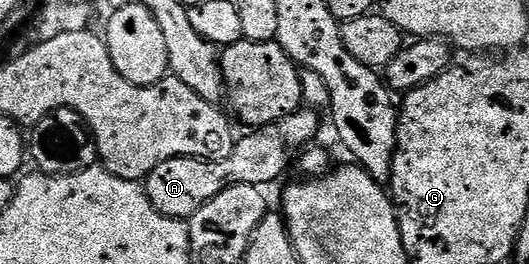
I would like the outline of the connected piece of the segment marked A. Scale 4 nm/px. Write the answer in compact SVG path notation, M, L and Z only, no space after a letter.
M301 109L282 117L276 123L249 130L244 133L248 135L241 134L237 138L230 157L225 159L174 157L170 161L162 161L162 165L151 171L142 183L144 192L150 197L150 205L154 205L154 209L166 217L188 221L194 213L198 213L198 209L202 209L202 205L218 197L218 193L227 187L254 185L263 188L264 183L282 178L288 166L291 163L293 166L294 156L315 140L312 138L320 131L320 115L321 112L316 109Z

